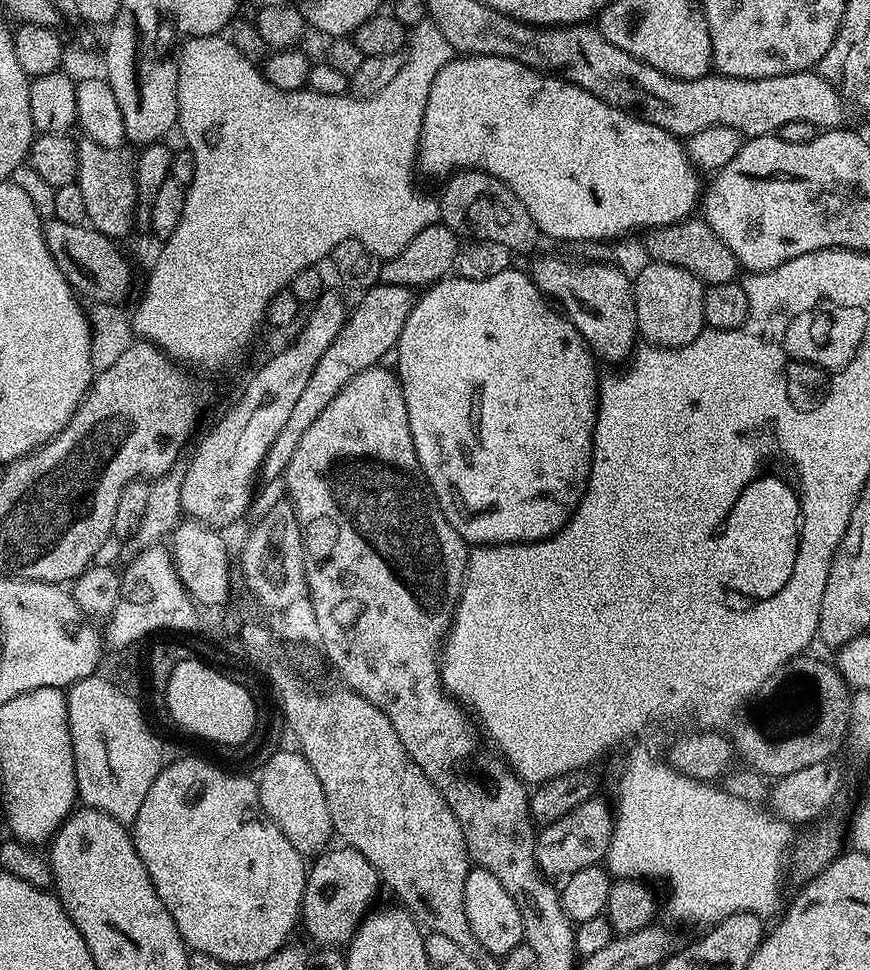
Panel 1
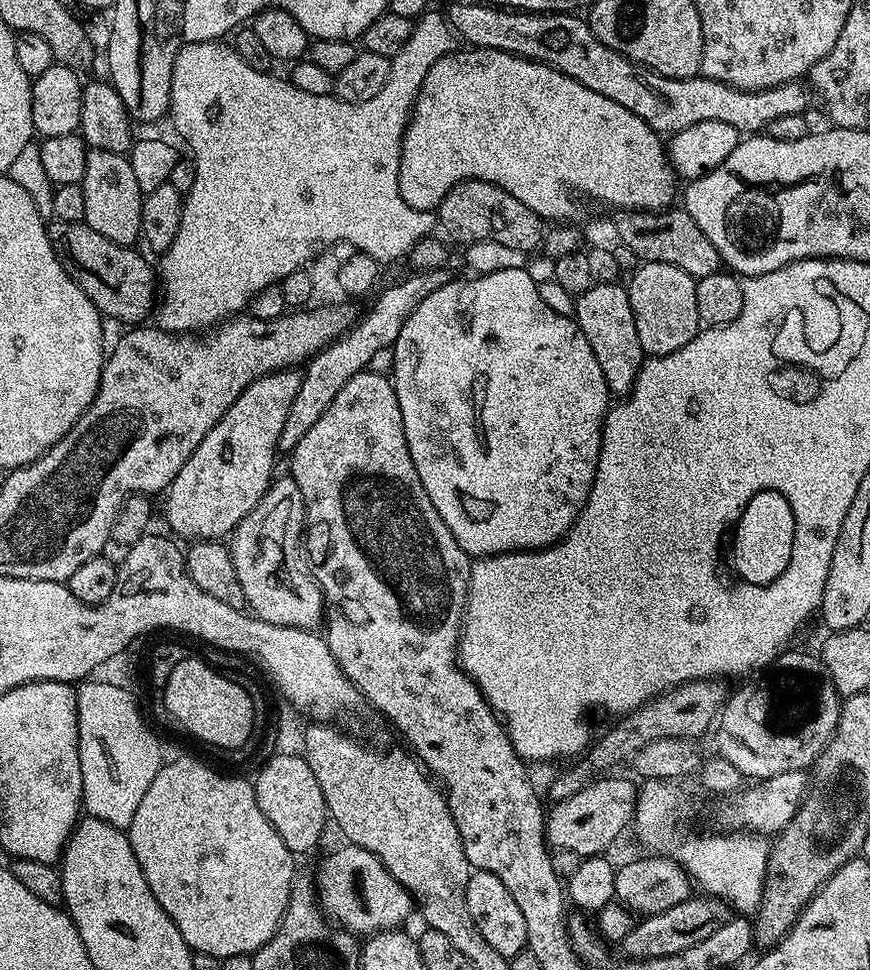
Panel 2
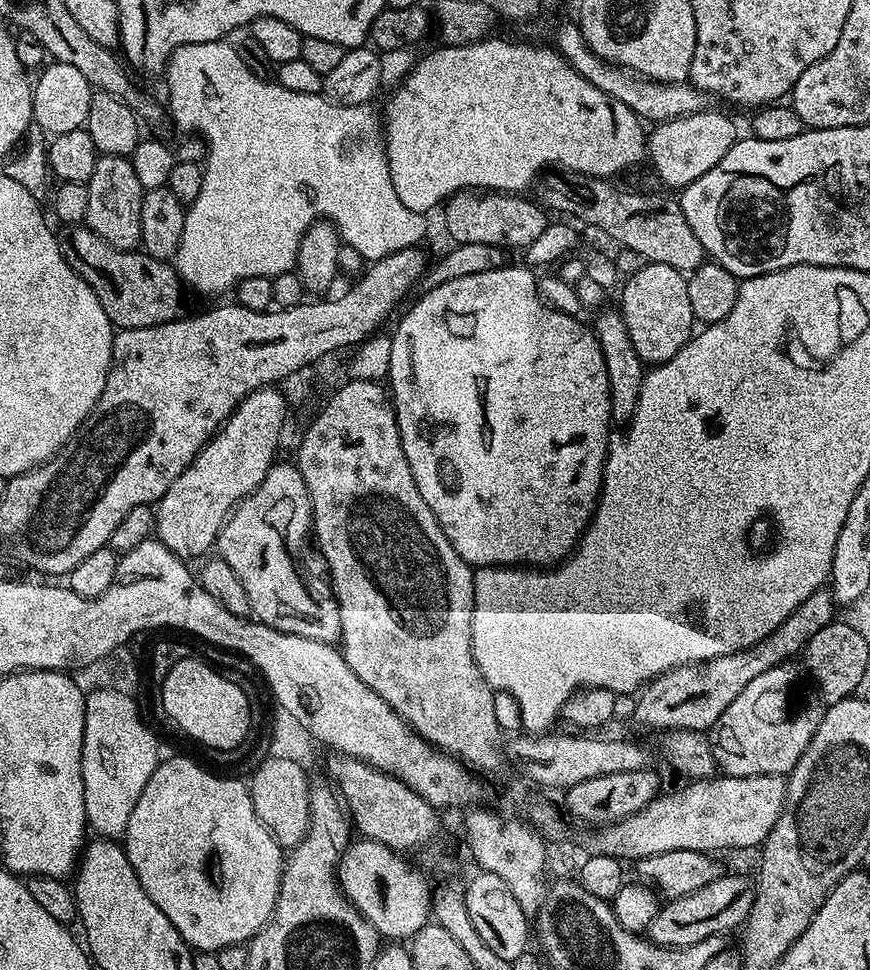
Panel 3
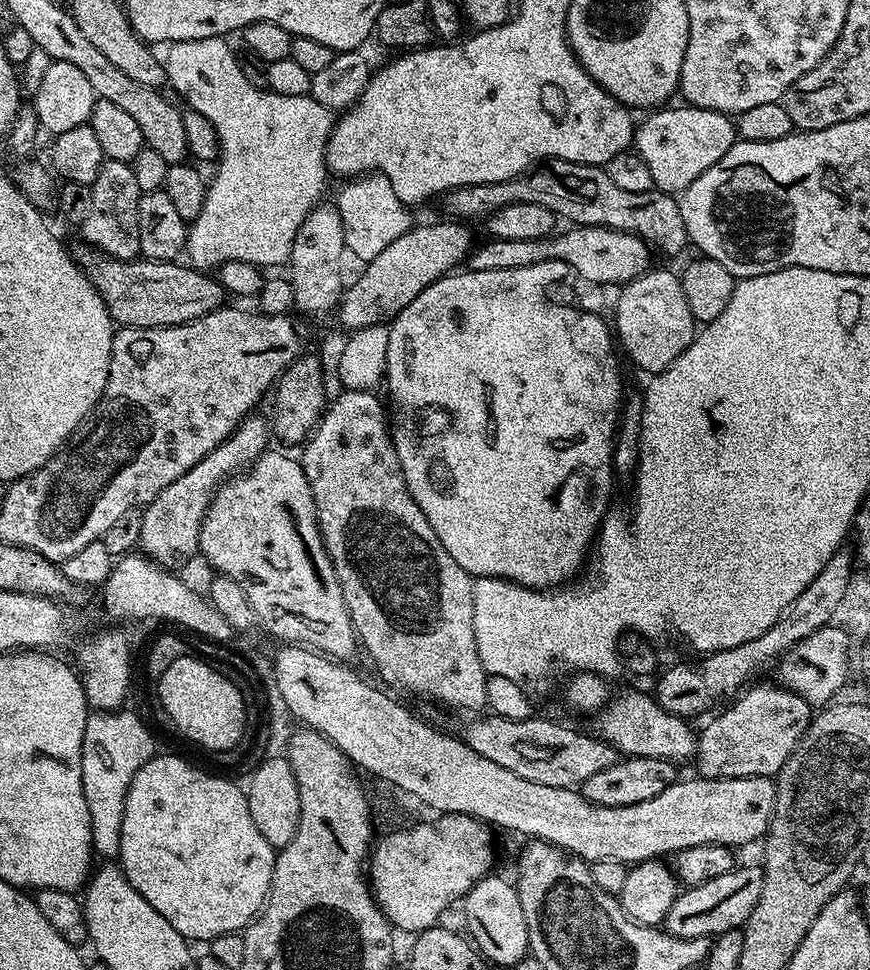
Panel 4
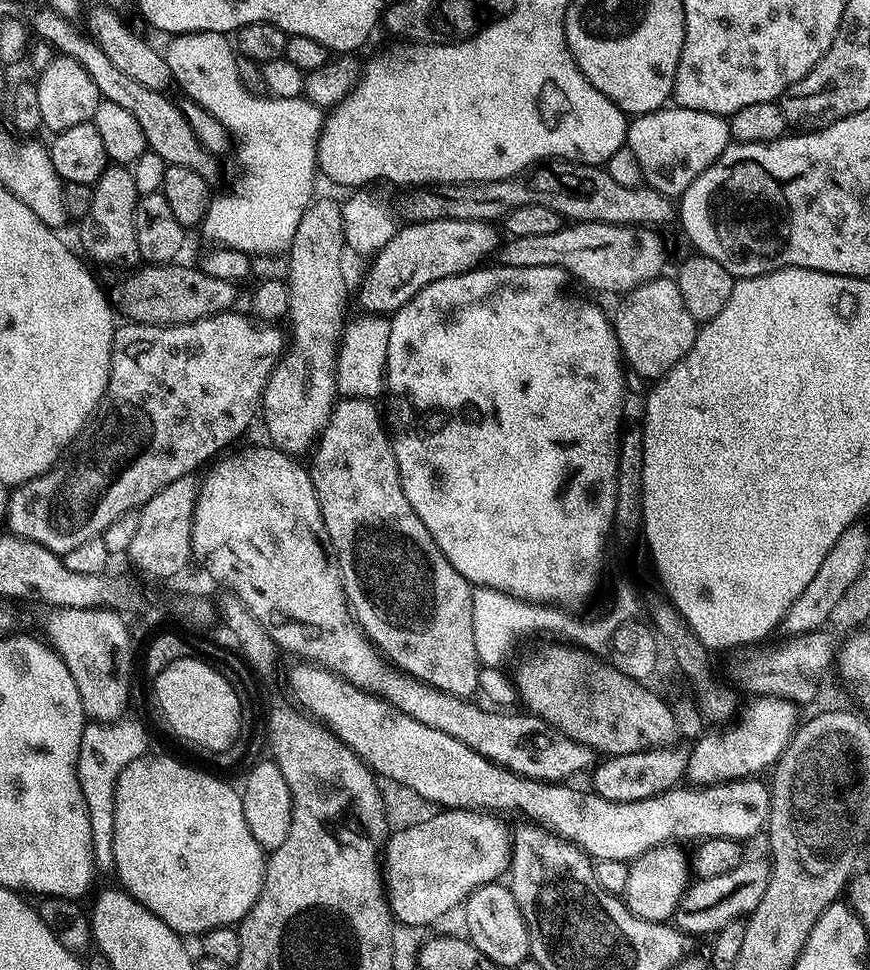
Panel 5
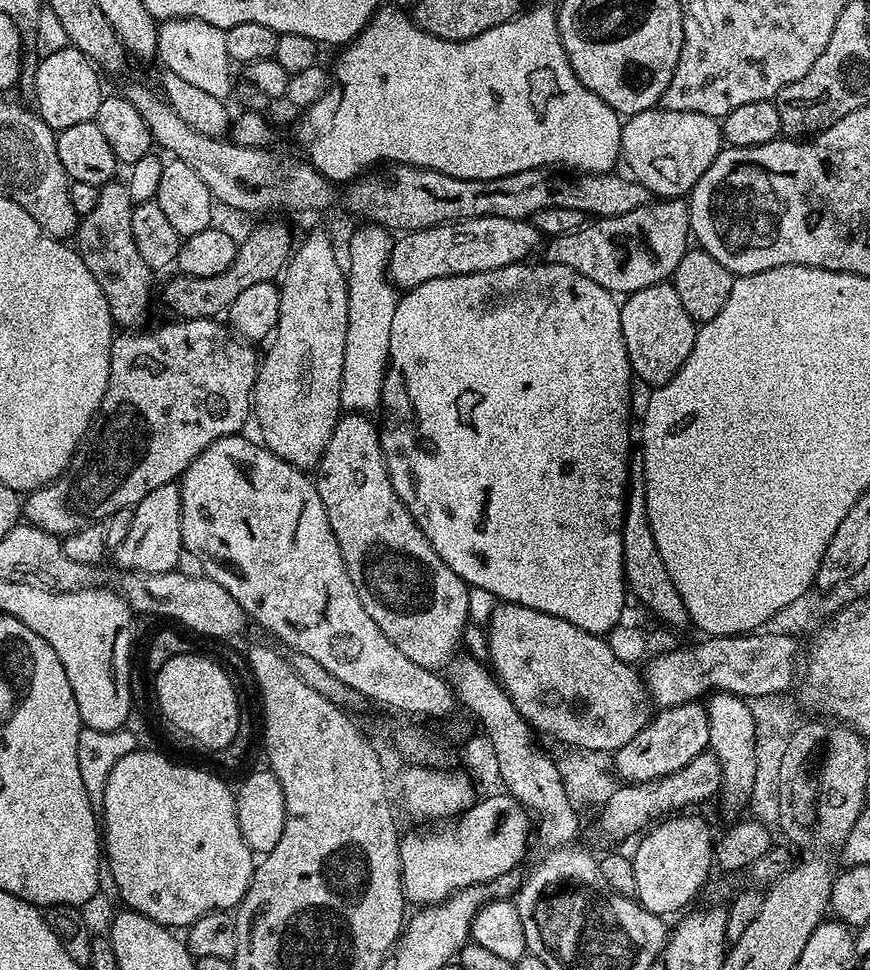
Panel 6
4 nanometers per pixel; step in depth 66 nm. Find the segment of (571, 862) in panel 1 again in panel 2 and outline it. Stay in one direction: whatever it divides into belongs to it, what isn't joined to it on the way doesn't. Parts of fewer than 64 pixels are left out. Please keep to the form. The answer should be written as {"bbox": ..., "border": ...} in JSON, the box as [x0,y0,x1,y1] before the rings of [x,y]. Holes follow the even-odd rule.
{"bbox":[546,774,638,858],"border":[[[608,774],[603,778],[597,778],[587,784],[578,794],[572,794],[565,800],[557,800],[551,805],[546,816],[546,839],[553,849],[561,848],[564,852],[573,852],[576,858],[585,856],[599,856],[607,853],[608,847],[624,832],[624,827],[631,825],[636,811],[636,797],[638,795],[637,785],[623,780],[620,776]]]}

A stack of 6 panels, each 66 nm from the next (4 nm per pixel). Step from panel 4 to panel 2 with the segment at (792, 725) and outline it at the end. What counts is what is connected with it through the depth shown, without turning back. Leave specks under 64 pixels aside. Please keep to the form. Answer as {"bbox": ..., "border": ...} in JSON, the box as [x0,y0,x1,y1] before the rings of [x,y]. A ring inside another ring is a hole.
{"bbox":[714,650,842,782],"border":[[[785,650],[776,657],[774,669],[781,676],[782,691],[792,692],[797,688],[801,692],[800,716],[804,721],[797,728],[779,728],[775,712],[782,719],[788,720],[792,716],[791,710],[784,704],[776,708],[776,700],[770,689],[763,688],[760,684],[748,684],[725,699],[724,709],[714,728],[715,751],[724,756],[726,762],[738,766],[744,777],[756,782],[768,780],[774,774],[811,769],[838,726],[842,697],[825,675],[823,659],[819,655],[811,656],[808,652],[791,651]]]}

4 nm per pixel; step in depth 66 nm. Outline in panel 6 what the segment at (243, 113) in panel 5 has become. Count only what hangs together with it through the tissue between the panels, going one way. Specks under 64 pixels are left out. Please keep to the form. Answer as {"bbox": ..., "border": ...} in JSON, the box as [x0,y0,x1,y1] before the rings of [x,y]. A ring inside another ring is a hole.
{"bbox":[158,20,234,98],"border":[[[166,20],[159,25],[158,60],[169,72],[178,74],[190,82],[190,86],[198,86],[198,90],[206,90],[206,94],[224,98],[233,91],[234,65],[226,54],[226,31],[218,26],[210,26],[210,22],[201,20]]]}

